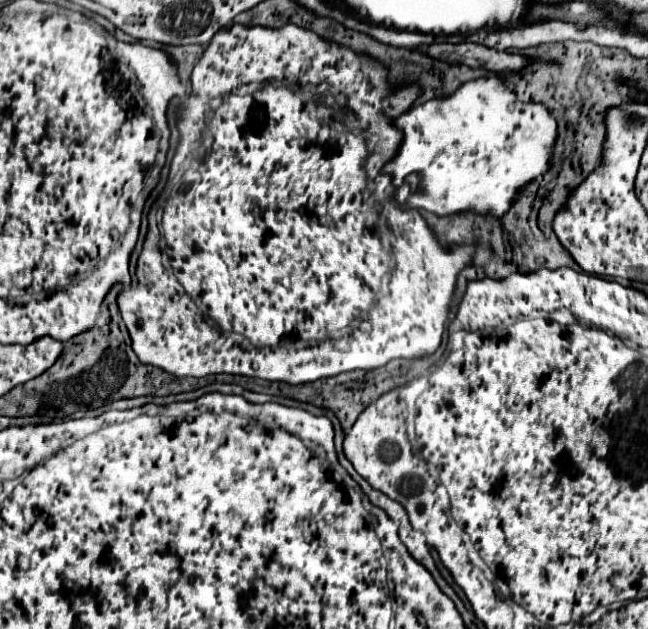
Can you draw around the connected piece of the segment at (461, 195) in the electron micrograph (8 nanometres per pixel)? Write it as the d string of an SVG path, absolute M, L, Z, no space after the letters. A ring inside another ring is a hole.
M494 76L466 82L450 98L432 100L408 110L396 120L396 126L404 130L404 144L394 158L392 168L388 164L388 172L398 188L394 198L400 206L424 208L438 216L474 210L478 214L492 214L500 218L510 208L516 190L548 168L550 150L554 148L556 138L556 122L552 114L540 104L524 104L516 100L514 92L506 90ZM412 172L420 174L420 186L424 186L424 192L416 196L408 194L408 186L404 182L404 178Z

